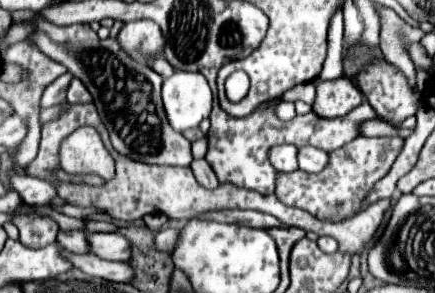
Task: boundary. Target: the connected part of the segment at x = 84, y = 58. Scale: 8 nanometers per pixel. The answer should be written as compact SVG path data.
M39 19L37 31L29 41L85 83L93 95L99 117L111 135L111 143L121 155L153 165L189 165L193 161L191 143L169 127L169 119L161 103L161 75L145 63L133 61L119 47L117 39L99 39L87 23L57 27Z

